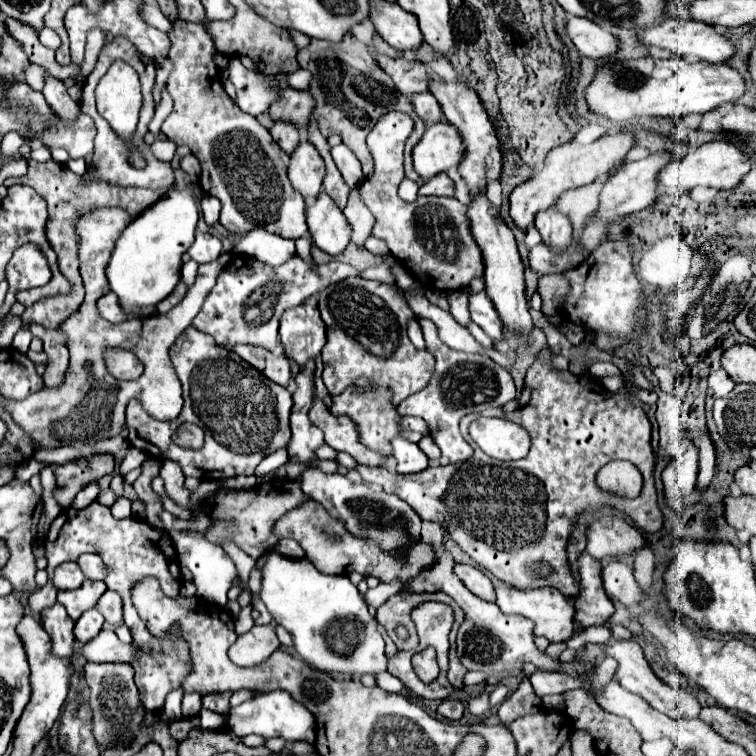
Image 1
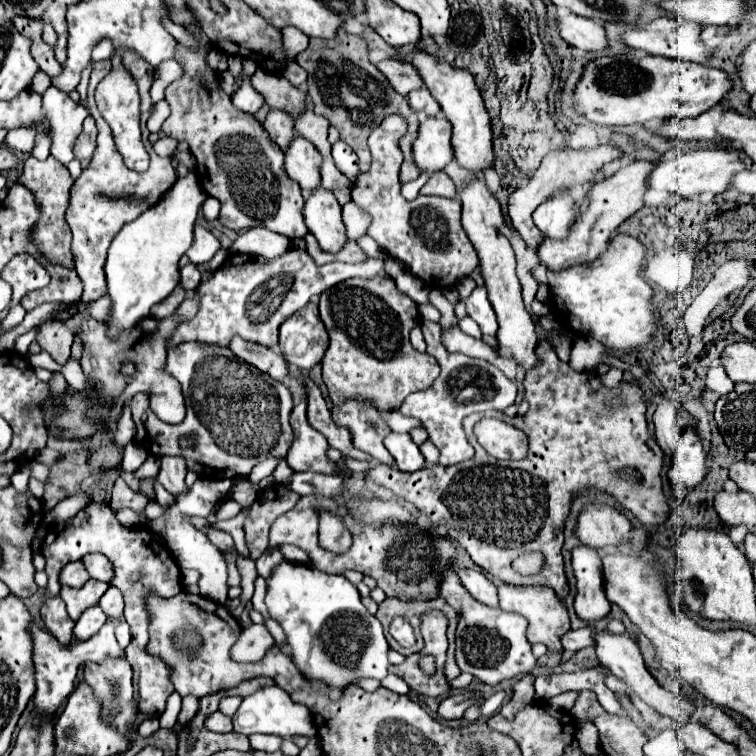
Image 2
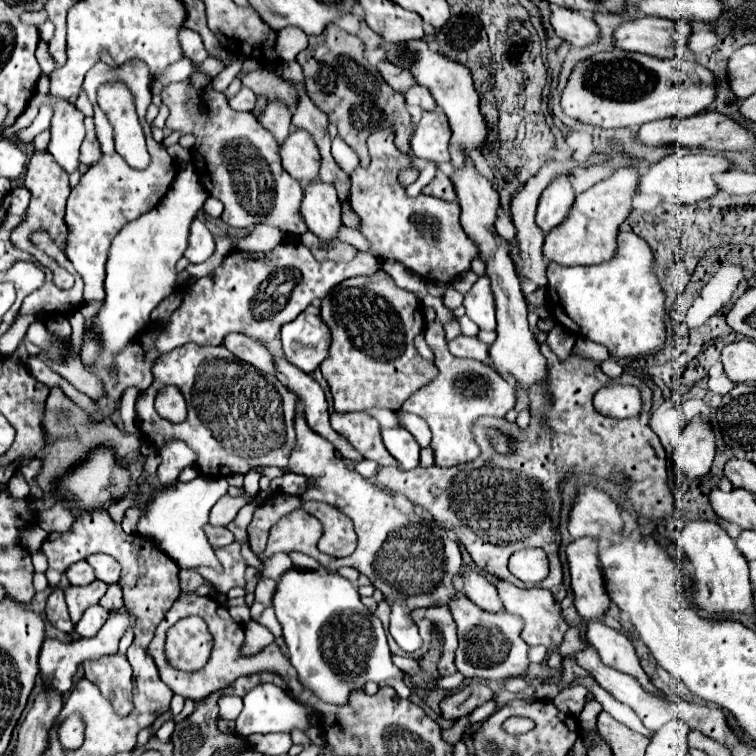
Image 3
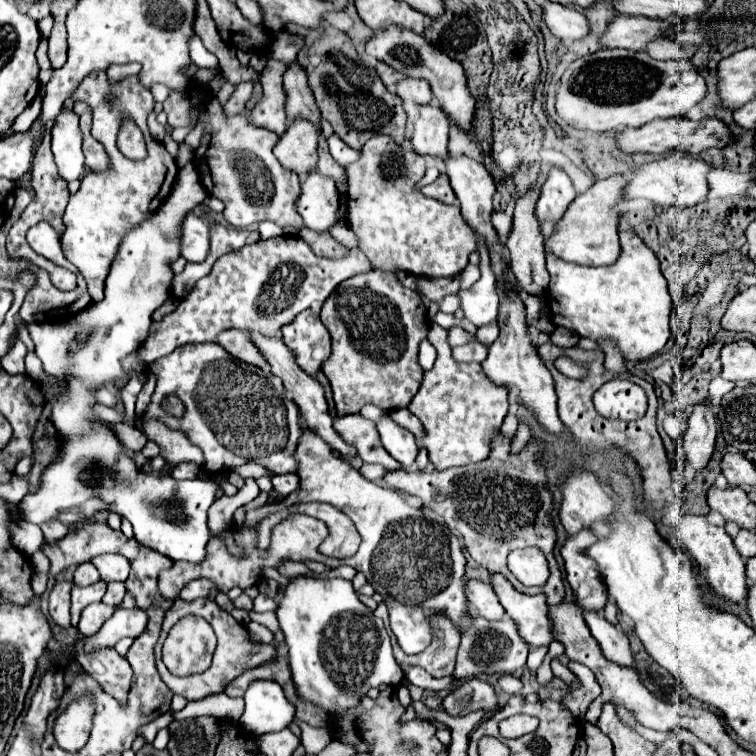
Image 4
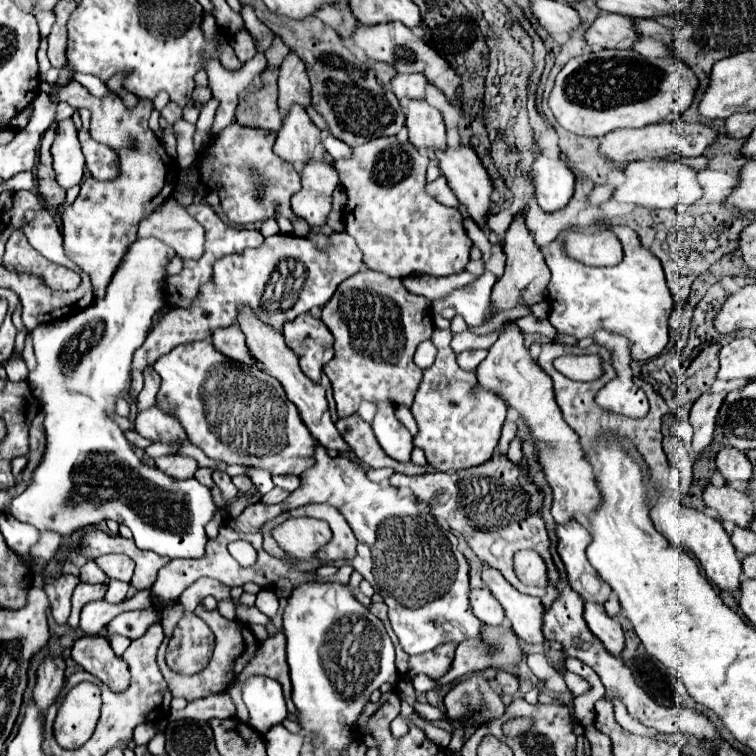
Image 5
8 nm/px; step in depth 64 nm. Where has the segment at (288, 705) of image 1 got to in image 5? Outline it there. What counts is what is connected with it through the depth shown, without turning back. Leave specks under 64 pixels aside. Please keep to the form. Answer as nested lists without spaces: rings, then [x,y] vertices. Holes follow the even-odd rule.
[[[250,676],[242,682],[242,700],[250,712],[250,726],[266,734],[274,724],[284,722],[288,708],[280,682],[268,676]]]

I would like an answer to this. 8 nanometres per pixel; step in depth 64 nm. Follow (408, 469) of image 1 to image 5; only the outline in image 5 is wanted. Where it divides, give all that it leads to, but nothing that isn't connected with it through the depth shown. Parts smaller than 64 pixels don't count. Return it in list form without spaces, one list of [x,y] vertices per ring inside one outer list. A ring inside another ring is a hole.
[[[388,402],[376,404],[376,416],[370,422],[370,426],[374,430],[378,444],[390,458],[400,462],[410,460],[410,452],[414,448],[412,434],[396,418],[394,404],[388,404]]]

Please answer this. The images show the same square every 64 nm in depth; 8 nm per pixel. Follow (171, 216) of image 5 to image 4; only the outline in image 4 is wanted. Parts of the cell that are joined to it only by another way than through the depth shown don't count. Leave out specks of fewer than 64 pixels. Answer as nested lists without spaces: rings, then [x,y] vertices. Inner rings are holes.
[[[188,214],[182,224],[180,232],[180,252],[188,262],[202,262],[208,254],[208,226],[196,218],[194,214]]]

